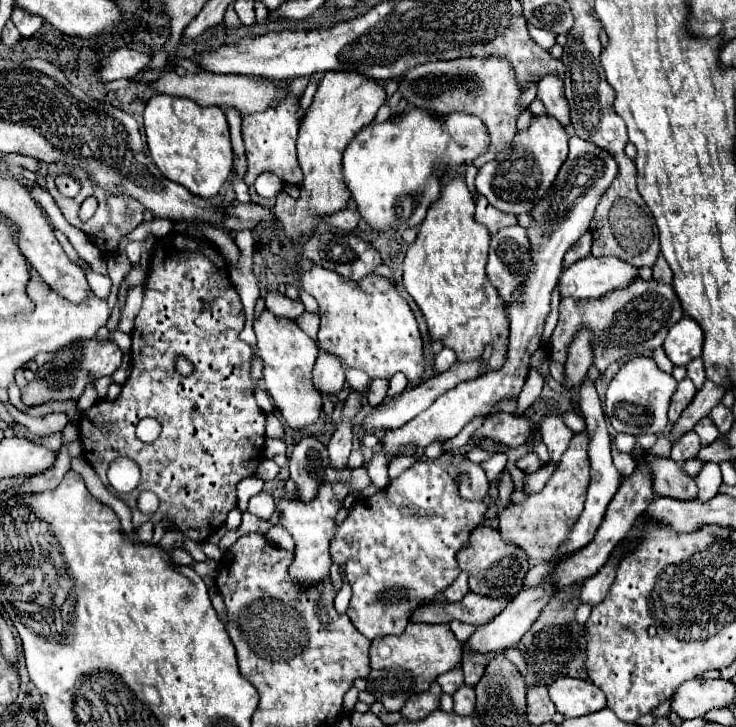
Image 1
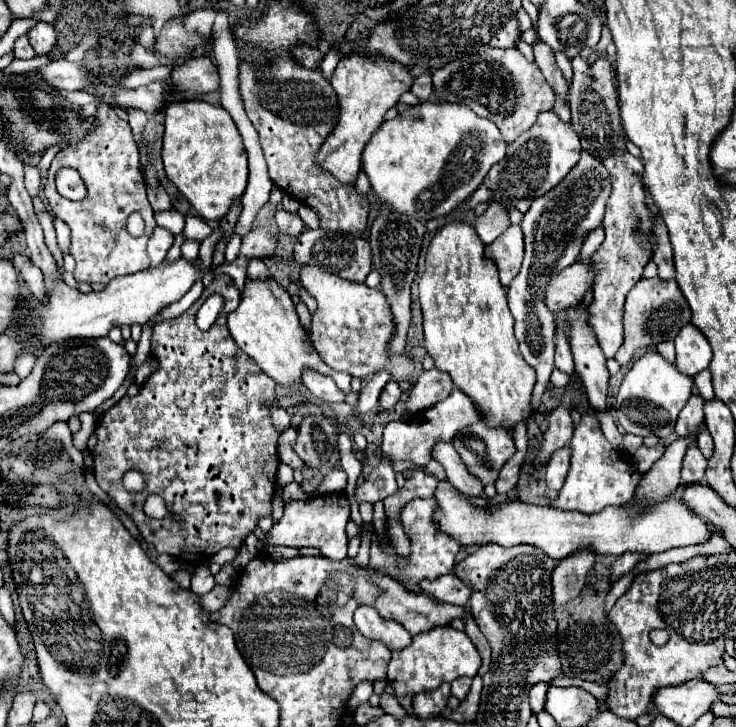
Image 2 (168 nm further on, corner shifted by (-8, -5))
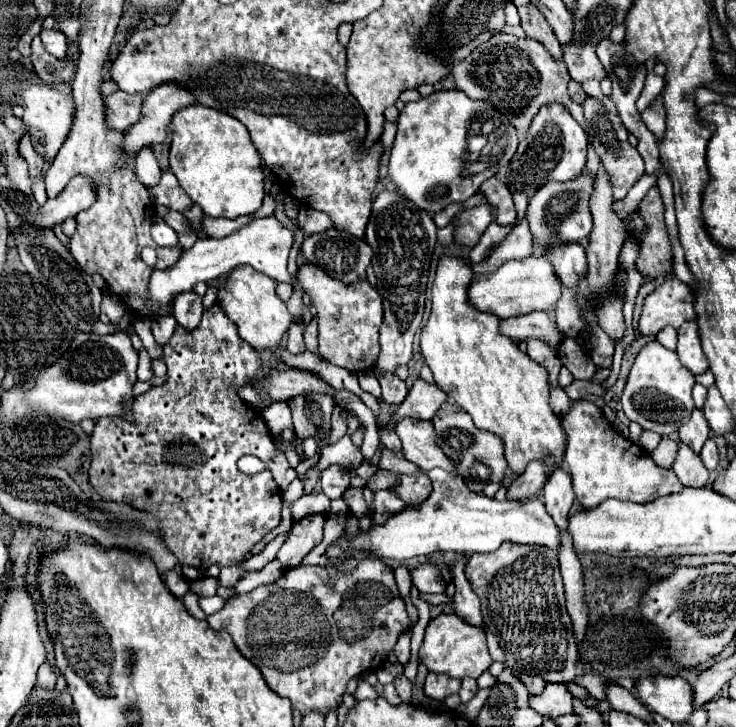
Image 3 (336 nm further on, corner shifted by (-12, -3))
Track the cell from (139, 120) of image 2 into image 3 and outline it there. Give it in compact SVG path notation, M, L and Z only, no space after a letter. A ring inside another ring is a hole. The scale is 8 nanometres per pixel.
M150 147L142 149L136 155L136 169L134 169L134 173L136 173L138 181L146 189L158 185L158 181L160 181L160 167L158 167L158 161L156 161L156 157L154 157L154 153L152 153Z

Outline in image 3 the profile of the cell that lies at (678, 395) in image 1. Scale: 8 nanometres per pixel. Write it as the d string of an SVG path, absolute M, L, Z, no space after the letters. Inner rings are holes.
M694 409L690 421L680 427L680 441L686 443L698 455L702 451L702 445L706 443L708 435L710 435L710 429L708 429L708 421L706 421L704 413L700 409Z

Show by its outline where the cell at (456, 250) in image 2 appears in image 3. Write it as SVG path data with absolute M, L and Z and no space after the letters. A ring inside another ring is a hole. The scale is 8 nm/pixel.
M442 257L436 269L436 279L432 285L432 311L426 327L420 335L420 349L426 365L432 369L436 385L452 397L470 417L474 425L482 431L490 431L504 441L504 457L514 475L522 475L530 461L542 461L548 477L562 465L566 451L566 433L562 429L562 419L550 409L548 403L548 371L532 361L526 353L518 349L512 339L500 335L500 319L492 313L482 313L468 303L468 285L472 281L472 269L464 259Z

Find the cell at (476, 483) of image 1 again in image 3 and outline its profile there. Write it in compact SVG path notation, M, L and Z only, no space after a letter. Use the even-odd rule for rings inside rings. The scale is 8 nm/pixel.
M404 417L396 423L396 435L402 441L404 457L414 465L418 465L422 471L442 467L452 473L452 461L446 461L444 453L436 449L434 429L430 421Z

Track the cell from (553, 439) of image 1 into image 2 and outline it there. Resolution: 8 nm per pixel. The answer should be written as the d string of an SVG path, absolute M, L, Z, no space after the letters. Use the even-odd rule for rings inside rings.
M564 445L548 461L548 467L546 467L548 487L554 491L560 491L560 487L564 485L564 479L568 475L568 469L570 469L570 447Z

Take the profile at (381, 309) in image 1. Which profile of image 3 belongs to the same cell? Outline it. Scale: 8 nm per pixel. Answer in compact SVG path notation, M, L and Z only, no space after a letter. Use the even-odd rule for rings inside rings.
M312 263L300 265L296 279L318 311L318 343L326 361L352 373L372 369L378 359L378 329L382 325L382 301L378 291L370 287L368 281L358 281L356 285L340 285L340 281L328 277Z

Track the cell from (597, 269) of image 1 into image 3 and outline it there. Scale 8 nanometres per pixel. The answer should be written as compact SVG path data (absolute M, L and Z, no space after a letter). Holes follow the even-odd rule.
M528 257L524 261L508 261L500 269L488 275L476 275L468 289L468 301L482 313L492 313L500 319L532 313L550 311L560 299L560 281L554 275L552 265L544 257Z

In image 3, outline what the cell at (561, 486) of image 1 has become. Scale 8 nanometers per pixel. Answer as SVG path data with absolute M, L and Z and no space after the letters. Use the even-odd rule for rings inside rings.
M584 399L572 401L568 413L562 417L562 427L568 435L564 463L574 483L574 495L582 507L592 509L606 499L650 503L682 489L676 473L656 465L652 457L648 453L644 455L634 441L616 433L596 403Z

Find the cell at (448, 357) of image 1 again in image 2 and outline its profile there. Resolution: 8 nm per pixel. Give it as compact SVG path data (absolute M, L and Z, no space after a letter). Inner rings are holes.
M440 369L424 371L416 379L416 383L410 391L410 399L406 403L406 413L414 415L414 413L420 413L420 411L440 403L442 399L446 399L450 395L452 389L454 389L454 383L448 377L448 373L444 373Z

